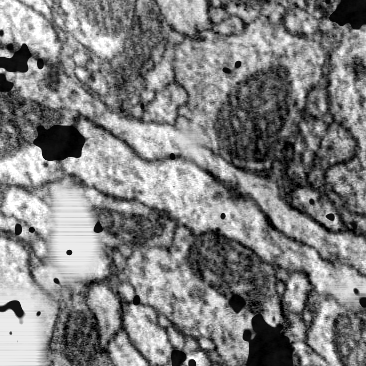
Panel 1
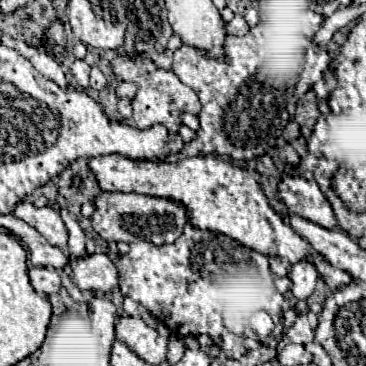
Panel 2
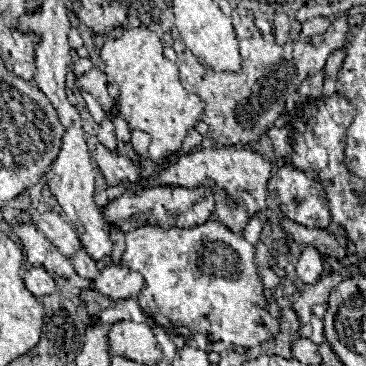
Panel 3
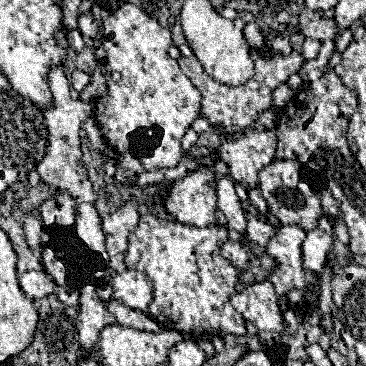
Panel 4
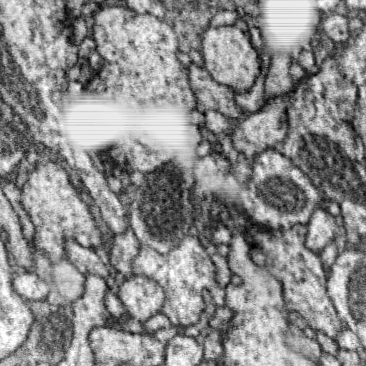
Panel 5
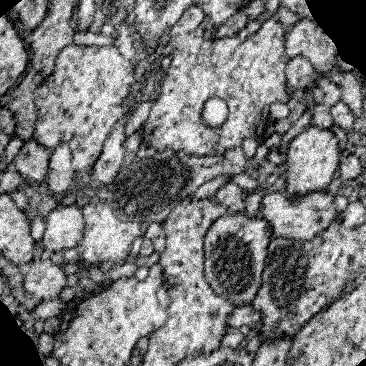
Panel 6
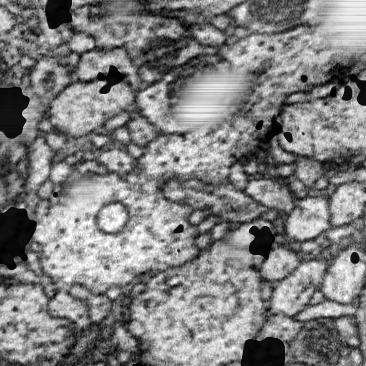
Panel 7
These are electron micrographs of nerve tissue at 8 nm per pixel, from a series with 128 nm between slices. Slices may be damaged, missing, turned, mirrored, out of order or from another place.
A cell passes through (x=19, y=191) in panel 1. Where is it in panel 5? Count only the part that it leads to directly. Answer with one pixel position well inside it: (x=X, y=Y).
(x=88, y=262)

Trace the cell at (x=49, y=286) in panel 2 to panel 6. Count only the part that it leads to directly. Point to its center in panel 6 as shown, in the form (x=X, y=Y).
(x=6, y=121)

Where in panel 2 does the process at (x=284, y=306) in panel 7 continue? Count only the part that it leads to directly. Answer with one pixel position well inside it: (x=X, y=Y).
(x=41, y=251)

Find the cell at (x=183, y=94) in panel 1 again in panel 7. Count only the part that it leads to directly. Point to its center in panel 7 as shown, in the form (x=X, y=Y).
(x=266, y=68)

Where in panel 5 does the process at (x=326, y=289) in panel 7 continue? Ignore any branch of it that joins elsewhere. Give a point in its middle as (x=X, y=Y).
(x=117, y=353)

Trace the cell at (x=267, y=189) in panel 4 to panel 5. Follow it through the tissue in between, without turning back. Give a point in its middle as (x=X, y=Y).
(x=279, y=196)

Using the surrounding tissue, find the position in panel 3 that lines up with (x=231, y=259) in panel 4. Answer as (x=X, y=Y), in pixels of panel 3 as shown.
(x=231, y=259)

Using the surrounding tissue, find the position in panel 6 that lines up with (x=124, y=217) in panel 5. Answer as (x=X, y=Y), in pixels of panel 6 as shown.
(x=121, y=156)

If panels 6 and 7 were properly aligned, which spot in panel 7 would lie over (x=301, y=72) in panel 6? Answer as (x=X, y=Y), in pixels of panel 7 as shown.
(x=21, y=188)

